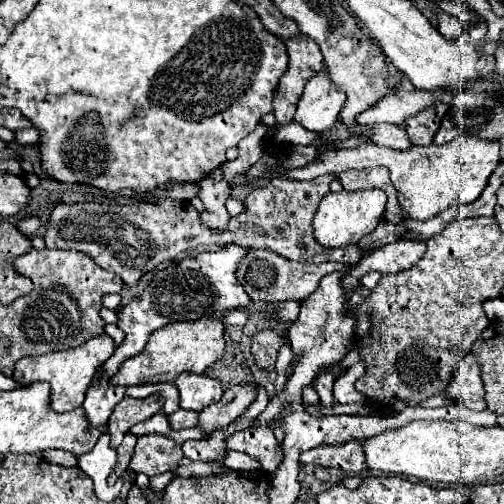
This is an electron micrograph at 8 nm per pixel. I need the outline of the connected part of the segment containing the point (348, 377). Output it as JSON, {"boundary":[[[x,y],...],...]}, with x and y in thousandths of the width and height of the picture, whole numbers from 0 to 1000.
{"boundary":[[[712,716],[708,722],[696,726],[685,742],[677,742],[669,750],[665,770],[661,770],[661,782],[665,782],[665,794],[673,802],[688,802],[688,798],[728,798],[728,786],[716,782],[716,778],[708,778],[704,766],[700,766],[722,738],[724,724]]]}

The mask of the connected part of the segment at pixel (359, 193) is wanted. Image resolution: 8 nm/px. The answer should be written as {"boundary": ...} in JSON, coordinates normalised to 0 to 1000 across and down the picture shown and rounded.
{"boundary":[[[752,373],[653,381],[633,401],[633,417],[629,417],[625,437],[621,437],[625,472],[645,492],[669,492],[669,488],[688,488],[688,484],[712,480],[724,464],[732,464],[732,460],[740,460],[748,452],[748,440],[760,433],[764,405],[768,405],[768,389]]]}

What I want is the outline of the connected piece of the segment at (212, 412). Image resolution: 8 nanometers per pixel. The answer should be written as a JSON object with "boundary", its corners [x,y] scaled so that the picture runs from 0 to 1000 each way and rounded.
{"boundary":[[[466,762],[454,774],[446,774],[442,790],[395,821],[395,849],[403,853],[435,853],[442,845],[454,845],[466,837],[482,817],[494,810],[494,802],[510,790],[510,762]]]}

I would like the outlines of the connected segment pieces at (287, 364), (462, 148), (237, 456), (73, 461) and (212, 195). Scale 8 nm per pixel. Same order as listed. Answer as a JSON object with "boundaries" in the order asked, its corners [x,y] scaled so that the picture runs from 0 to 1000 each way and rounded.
{"boundaries":[[[[562,687],[558,698],[554,698],[554,710],[550,710],[550,750],[546,750],[546,774],[562,774],[565,770],[565,758],[569,758],[569,738],[577,730],[577,690],[573,687]]],[[[903,270],[891,286],[867,290],[819,290],[815,298],[780,298],[760,290],[712,290],[692,298],[653,298],[605,325],[601,333],[577,333],[565,341],[573,357],[621,357],[641,345],[677,345],[696,335],[718,335],[728,329],[768,329],[776,337],[776,361],[788,377],[788,397],[800,425],[815,437],[847,437],[875,425],[891,409],[935,405],[958,373],[974,341],[986,333],[994,317],[990,282]]],[[[458,893],[446,897],[442,925],[476,937],[498,937],[514,929],[506,909],[498,909],[498,905],[490,905],[490,901],[480,897],[458,897]]],[[[97,893],[93,901],[85,901],[89,913],[117,921],[117,925],[153,925],[153,905],[145,905],[141,897],[129,893]]],[[[403,353],[399,357],[399,381],[395,381],[395,393],[403,397],[407,405],[407,417],[399,421],[399,440],[415,452],[446,452],[450,440],[454,440],[454,421],[446,413],[446,397],[454,393],[458,385],[458,373],[454,365],[442,357],[442,361],[431,361],[423,353]]]]}

